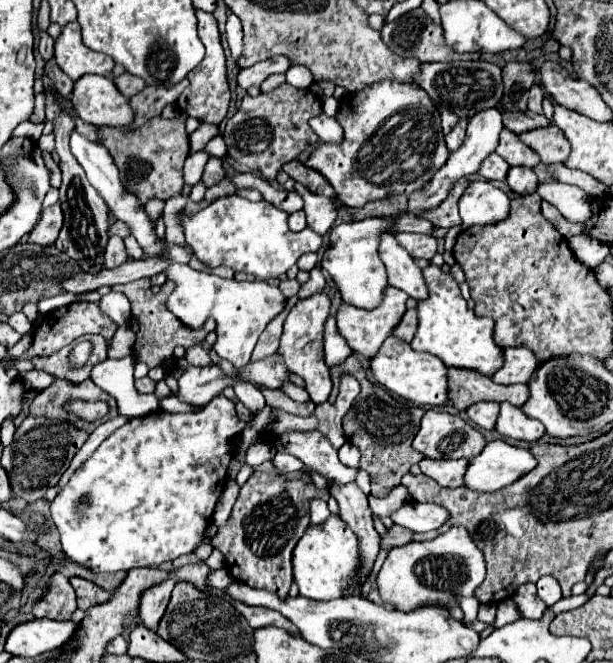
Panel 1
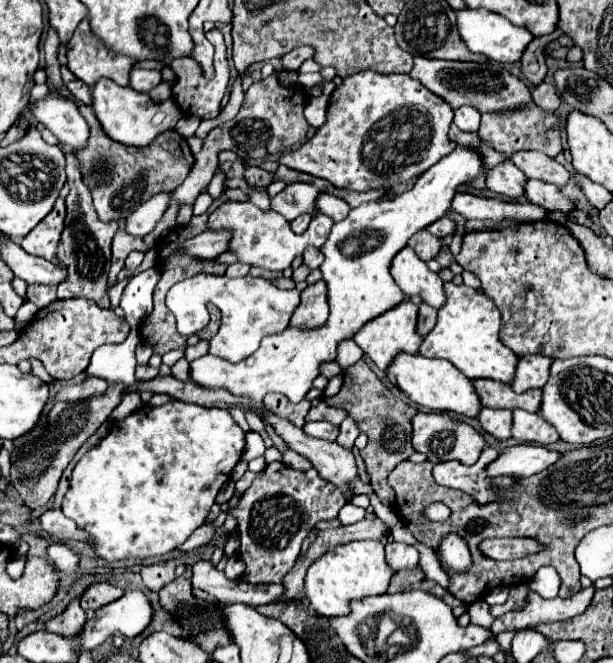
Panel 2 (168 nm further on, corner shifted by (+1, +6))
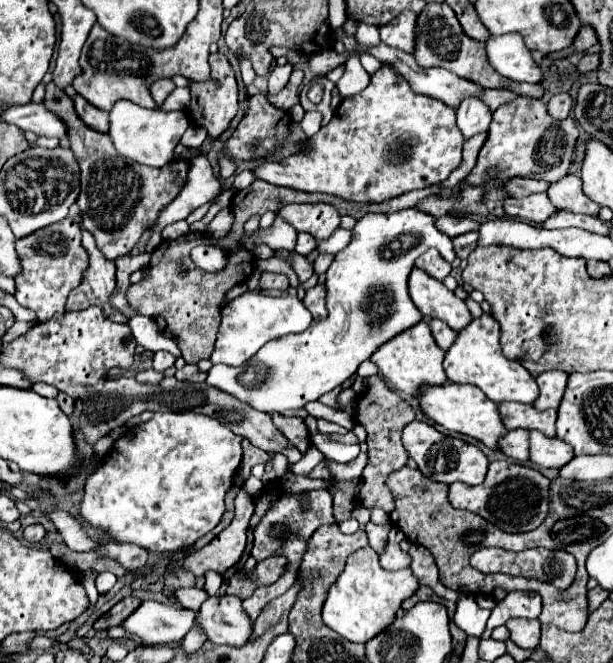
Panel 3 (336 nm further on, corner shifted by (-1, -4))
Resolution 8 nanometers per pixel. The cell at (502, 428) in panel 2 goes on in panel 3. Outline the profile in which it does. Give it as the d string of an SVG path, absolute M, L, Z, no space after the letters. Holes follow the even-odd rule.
M507 431L501 439L501 451L515 461L529 461L529 431Z

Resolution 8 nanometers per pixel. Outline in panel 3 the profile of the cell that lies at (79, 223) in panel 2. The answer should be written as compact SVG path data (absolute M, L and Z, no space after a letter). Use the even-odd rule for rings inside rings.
M83 231L83 247L87 247L87 253L91 255L91 271L87 271L87 279L83 279L77 291L69 295L67 311L83 311L91 305L97 305L109 319L125 323L127 319L109 303L109 297L115 289L115 263L107 263L107 257L97 249L89 231Z

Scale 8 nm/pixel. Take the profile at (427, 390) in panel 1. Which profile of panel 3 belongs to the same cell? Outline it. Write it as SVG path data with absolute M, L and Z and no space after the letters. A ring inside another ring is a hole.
M447 383L447 387L435 387L431 391L423 391L423 395L419 395L419 403L423 413L443 429L473 437L481 441L485 447L499 451L499 441L507 433L507 427L503 425L497 405L491 399L487 399L487 395L479 387Z

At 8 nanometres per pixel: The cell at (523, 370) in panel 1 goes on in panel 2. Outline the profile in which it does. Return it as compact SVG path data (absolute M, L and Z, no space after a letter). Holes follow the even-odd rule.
M545 355L519 357L511 387L517 393L523 393L533 387L541 389L541 385L545 385L545 377L549 377L549 365L551 365L551 359Z

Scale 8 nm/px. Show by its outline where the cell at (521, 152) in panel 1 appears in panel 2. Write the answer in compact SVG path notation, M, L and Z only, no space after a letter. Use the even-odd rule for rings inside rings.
M517 151L511 155L511 161L527 175L533 179L543 179L549 181L557 187L565 185L571 173L553 157L547 157L541 151Z

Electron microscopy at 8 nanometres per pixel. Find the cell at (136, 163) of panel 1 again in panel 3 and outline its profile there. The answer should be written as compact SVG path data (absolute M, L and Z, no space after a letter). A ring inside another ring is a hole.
M53 83L47 85L43 105L51 113L61 117L61 121L67 127L71 151L75 151L75 157L79 159L81 193L77 205L83 211L83 227L95 237L97 247L109 261L117 261L119 257L129 255L141 239L141 235L155 225L159 213L183 189L183 183L189 173L189 163L179 159L161 169L149 169L139 163L129 163L115 151L109 135L103 135L99 131L95 133L81 119L77 119L73 101Z

